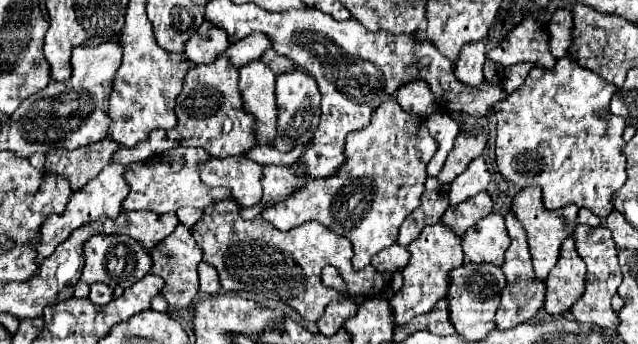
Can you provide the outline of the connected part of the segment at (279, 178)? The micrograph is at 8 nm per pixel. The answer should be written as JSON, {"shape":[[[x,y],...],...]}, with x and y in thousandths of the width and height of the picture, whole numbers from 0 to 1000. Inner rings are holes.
{"shape":[[[412,480],[412,578],[406,596],[422,602],[447,584],[472,532],[478,532],[478,503],[466,480]]]}

